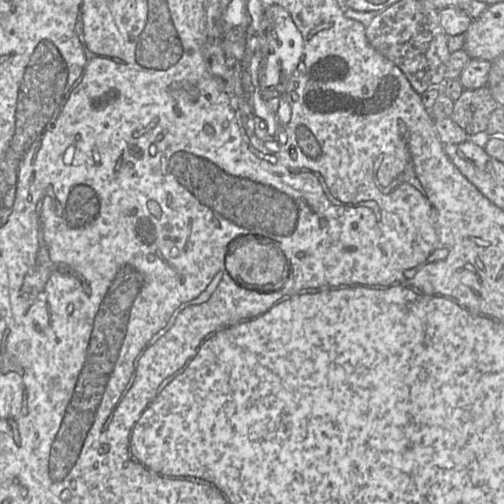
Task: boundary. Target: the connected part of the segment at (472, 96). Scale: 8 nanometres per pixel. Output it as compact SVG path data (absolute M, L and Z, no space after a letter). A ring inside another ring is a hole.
M487 86L464 89L460 97L454 101L450 118L469 136L487 134L490 115L498 106Z

